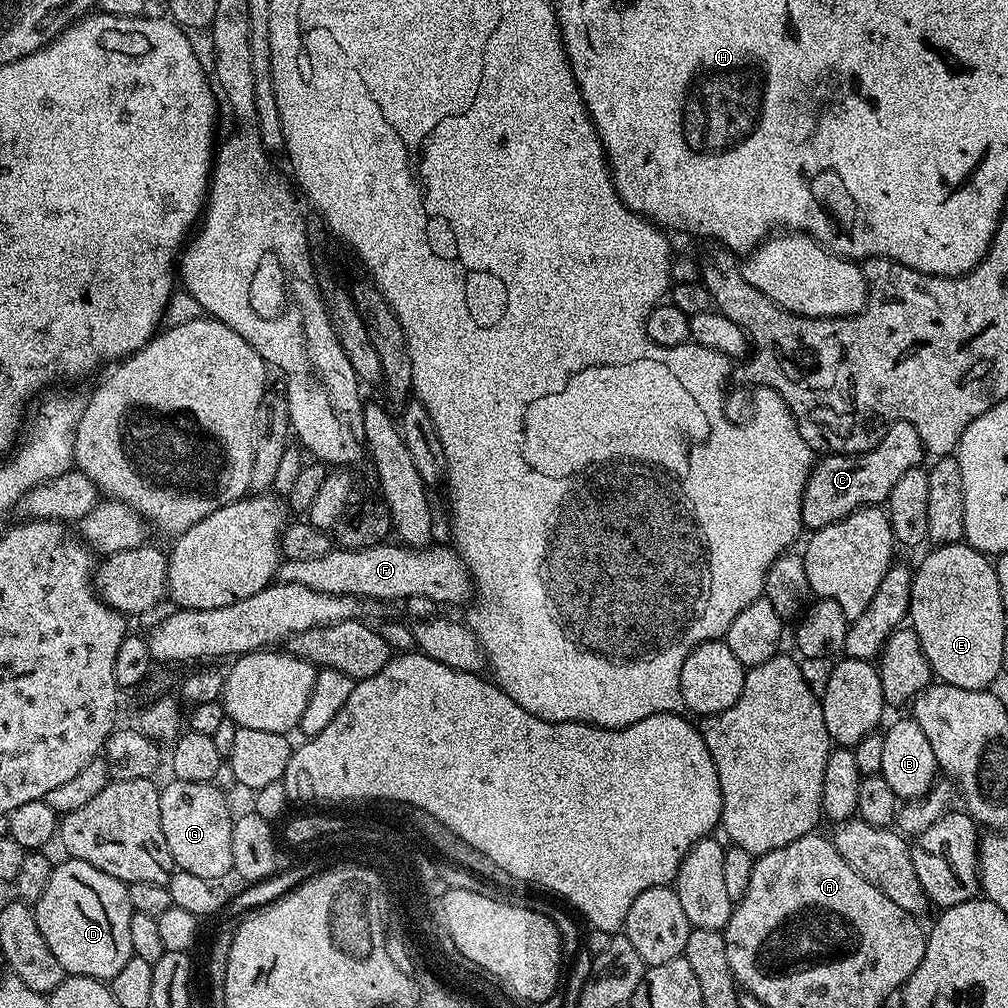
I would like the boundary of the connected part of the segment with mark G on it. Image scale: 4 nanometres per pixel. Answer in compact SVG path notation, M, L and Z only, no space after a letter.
M173 779L172 784L160 788L160 821L162 834L166 834L166 846L172 855L173 865L179 871L198 874L198 878L220 880L232 867L232 822L233 813L228 813L228 804L224 796L215 787L215 783L195 784Z

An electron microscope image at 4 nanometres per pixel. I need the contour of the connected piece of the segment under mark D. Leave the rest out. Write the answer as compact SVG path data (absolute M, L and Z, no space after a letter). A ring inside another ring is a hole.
M64 858L57 863L50 874L50 882L42 898L34 905L38 930L42 930L42 938L46 938L46 946L50 946L50 954L58 958L65 973L70 976L89 976L95 980L110 982L132 954L130 946L130 918L132 903L128 897L128 884L114 878L98 866L90 866L90 862Z

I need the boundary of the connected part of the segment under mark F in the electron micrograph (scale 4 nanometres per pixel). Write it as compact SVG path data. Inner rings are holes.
M400 542L392 543L375 544L369 548L337 547L318 558L285 559L279 565L278 576L283 583L306 586L322 594L357 598L369 596L372 600L407 602L411 596L421 596L430 598L438 606L444 606L460 604L473 595L472 576L455 547L443 548L436 543L431 546L405 546Z

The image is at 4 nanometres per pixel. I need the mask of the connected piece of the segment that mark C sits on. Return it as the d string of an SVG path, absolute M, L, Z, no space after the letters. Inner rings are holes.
M896 420L883 429L879 442L869 452L828 454L813 467L802 494L803 527L825 528L865 506L880 506L887 501L890 490L906 470L921 467L925 459L924 444L918 430L910 422Z

